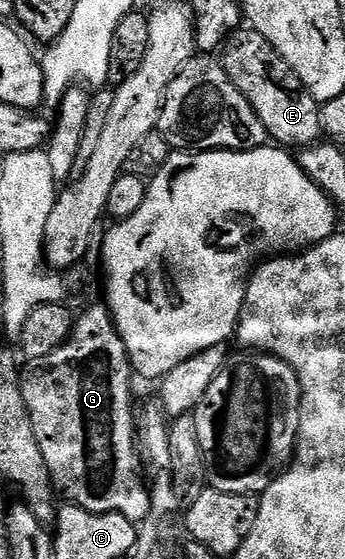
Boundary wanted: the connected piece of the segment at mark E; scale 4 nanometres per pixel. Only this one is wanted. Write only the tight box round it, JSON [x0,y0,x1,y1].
[221,27,323,147]

